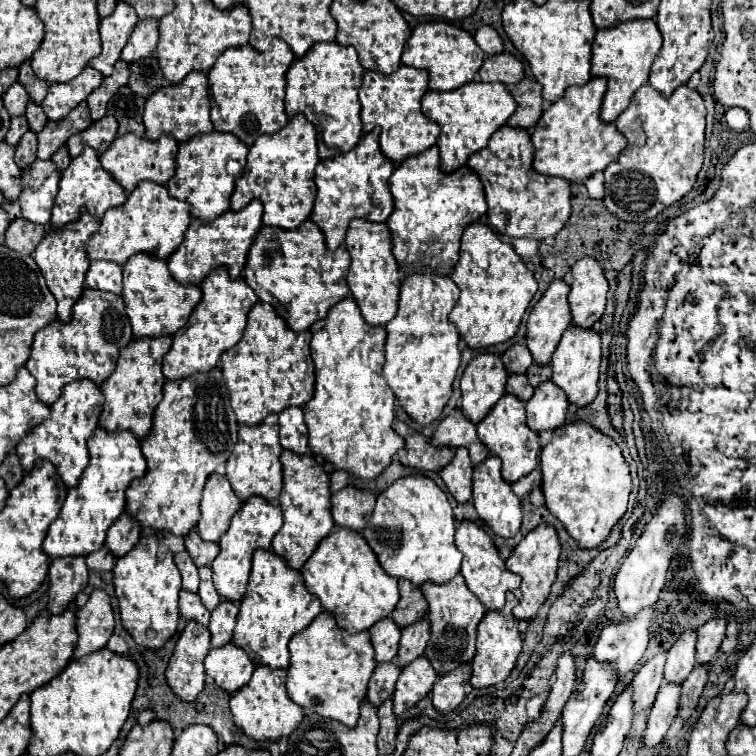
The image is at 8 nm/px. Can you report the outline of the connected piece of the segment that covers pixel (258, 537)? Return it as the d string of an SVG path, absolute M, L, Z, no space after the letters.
M252 496L248 502L242 504L242 510L236 512L232 518L232 524L224 538L220 540L220 554L212 562L212 572L214 572L214 588L224 600L230 602L240 602L244 598L246 586L248 586L248 576L250 576L250 566L252 566L252 554L254 550L262 548L268 550L274 534L282 526L282 514L278 506L270 506L264 498Z

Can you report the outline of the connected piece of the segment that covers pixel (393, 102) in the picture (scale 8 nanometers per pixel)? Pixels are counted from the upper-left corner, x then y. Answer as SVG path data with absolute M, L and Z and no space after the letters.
M400 66L396 72L390 76L376 74L368 70L364 74L362 86L360 86L360 104L362 104L362 124L364 124L364 134L372 130L380 130L380 150L386 158L392 162L400 164L404 158L412 154L420 154L426 148L434 146L440 128L432 124L430 118L426 118L420 110L420 98L428 90L428 74L424 70L412 70L410 66Z

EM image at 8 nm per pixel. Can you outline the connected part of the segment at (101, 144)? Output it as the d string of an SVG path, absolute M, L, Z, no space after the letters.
M106 114L100 122L94 122L88 130L84 130L80 134L72 134L72 138L68 138L70 156L72 158L80 156L82 148L86 148L86 146L94 148L98 154L106 152L108 146L116 138L116 130L118 130L118 122L112 118L112 114Z

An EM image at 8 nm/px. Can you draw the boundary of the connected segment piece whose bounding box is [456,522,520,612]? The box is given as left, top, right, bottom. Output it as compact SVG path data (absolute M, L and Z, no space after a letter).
M462 522L456 528L456 546L464 554L460 572L466 580L468 590L472 590L472 594L476 598L480 598L480 602L484 604L486 610L492 610L492 612L502 610L504 602L506 602L506 592L516 590L520 586L520 578L506 570L504 560L500 558L500 554L496 550L496 546L492 544L490 536L482 528L478 528L474 522Z

